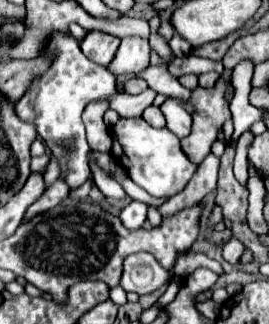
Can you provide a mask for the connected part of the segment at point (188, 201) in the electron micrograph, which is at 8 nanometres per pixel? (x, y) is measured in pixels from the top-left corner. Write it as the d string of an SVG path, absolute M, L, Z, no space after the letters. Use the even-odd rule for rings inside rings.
M210 153L210 155L198 165L192 181L190 181L176 197L168 199L162 207L158 207L160 213L166 217L166 215L172 215L172 213L176 213L176 211L192 205L192 201L204 199L204 197L216 187L218 163L220 163L220 159L218 159L214 153Z

